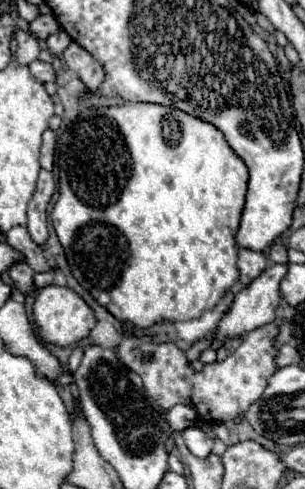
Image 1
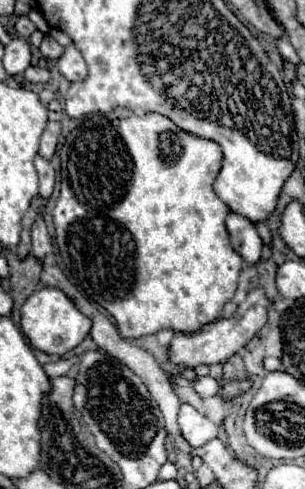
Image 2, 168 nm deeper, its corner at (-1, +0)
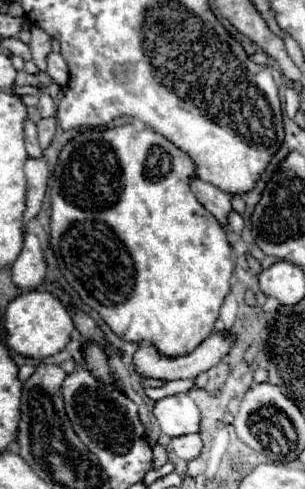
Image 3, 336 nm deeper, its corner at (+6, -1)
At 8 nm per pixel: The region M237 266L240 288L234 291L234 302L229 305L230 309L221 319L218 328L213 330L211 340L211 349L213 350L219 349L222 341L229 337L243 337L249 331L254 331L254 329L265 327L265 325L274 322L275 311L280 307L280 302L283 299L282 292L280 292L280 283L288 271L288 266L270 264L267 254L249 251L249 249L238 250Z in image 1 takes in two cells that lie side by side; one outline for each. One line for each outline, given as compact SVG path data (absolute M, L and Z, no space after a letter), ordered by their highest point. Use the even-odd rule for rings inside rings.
M239 249L237 262L239 269L239 287L249 287L269 265L270 262L267 254L249 251L249 249Z
M270 264L249 287L238 288L234 291L234 302L229 305L230 309L224 315L223 319L221 319L218 328L213 330L211 349L219 349L222 341L229 337L243 337L249 331L254 331L254 329L265 327L265 325L274 322L275 311L280 307L280 302L283 299L282 292L280 292L280 283L287 271L288 266L286 265Z

